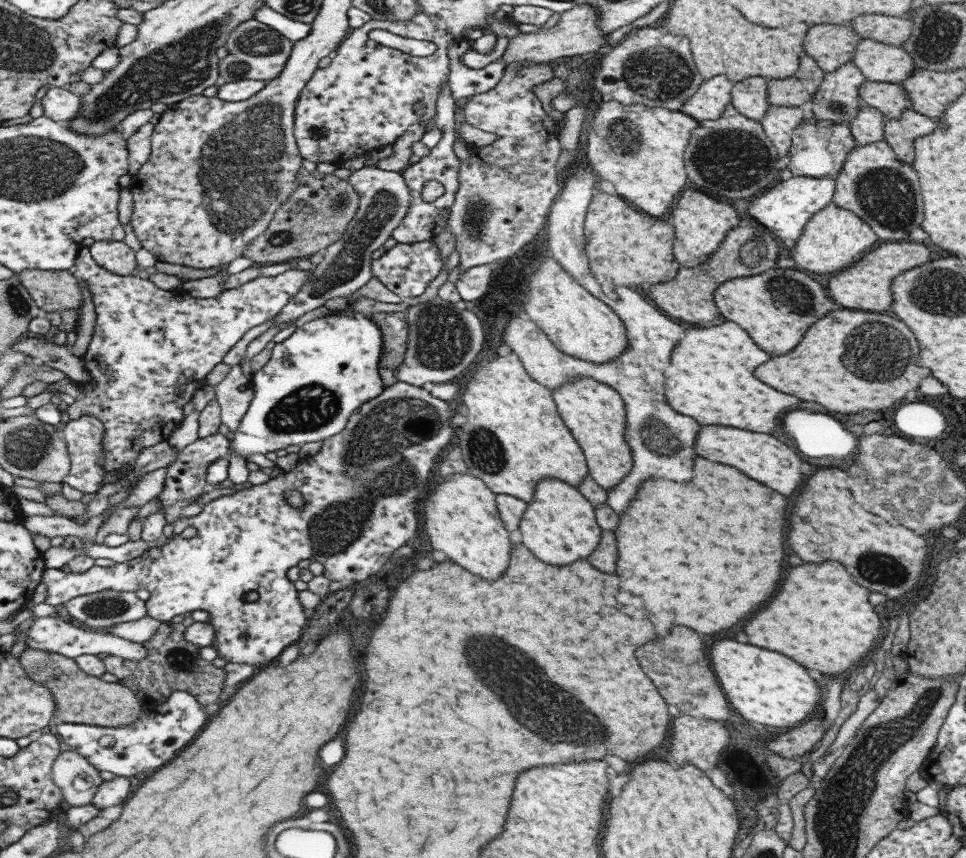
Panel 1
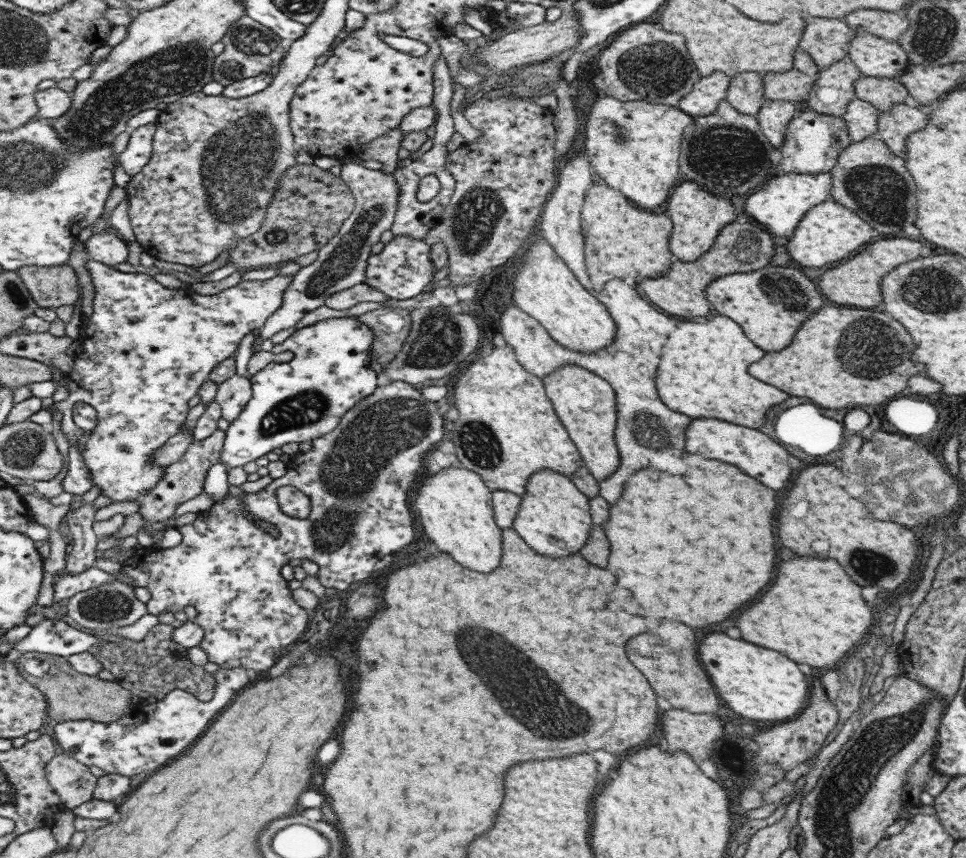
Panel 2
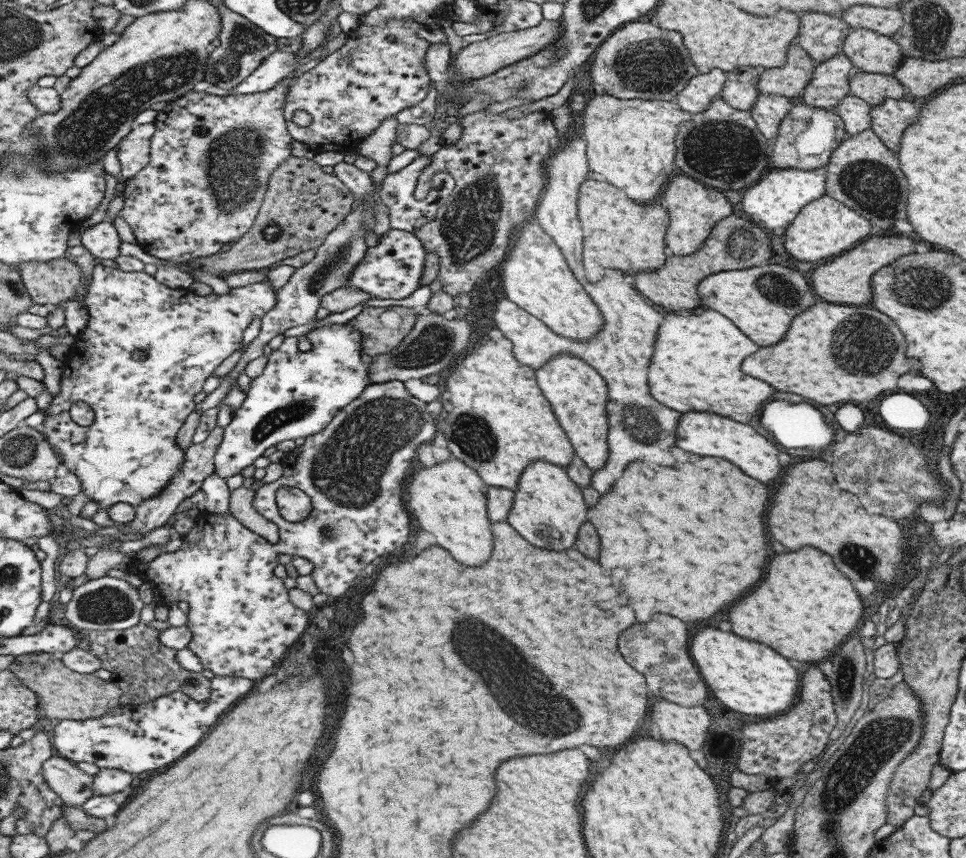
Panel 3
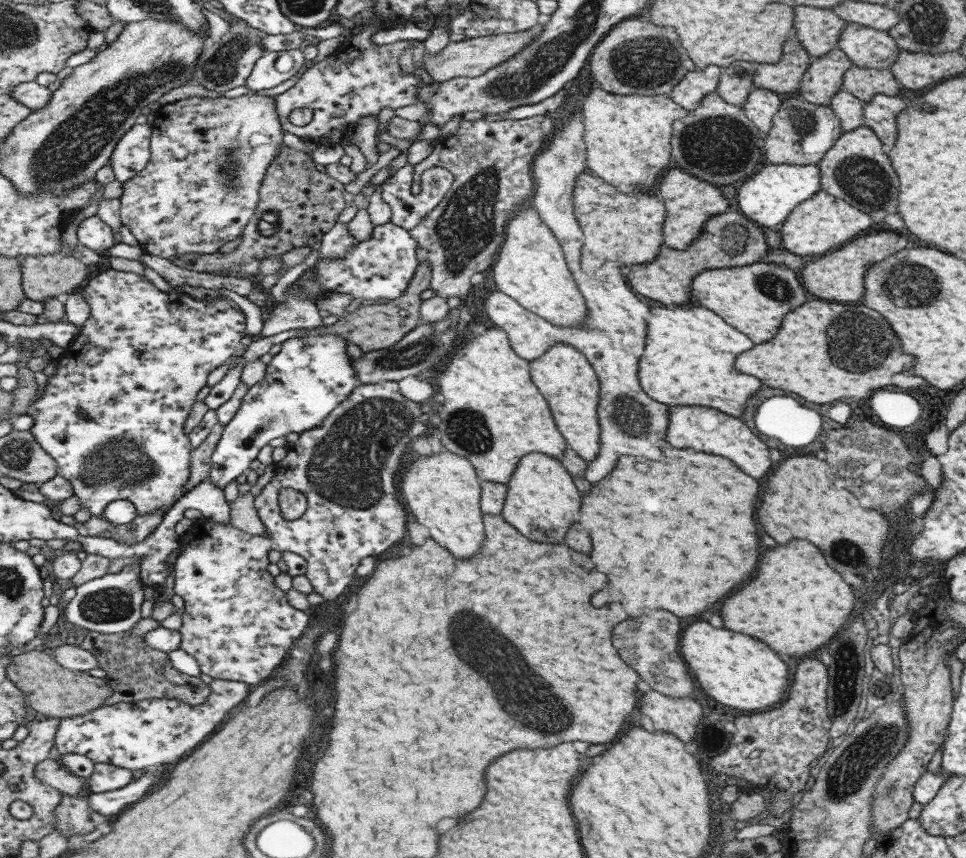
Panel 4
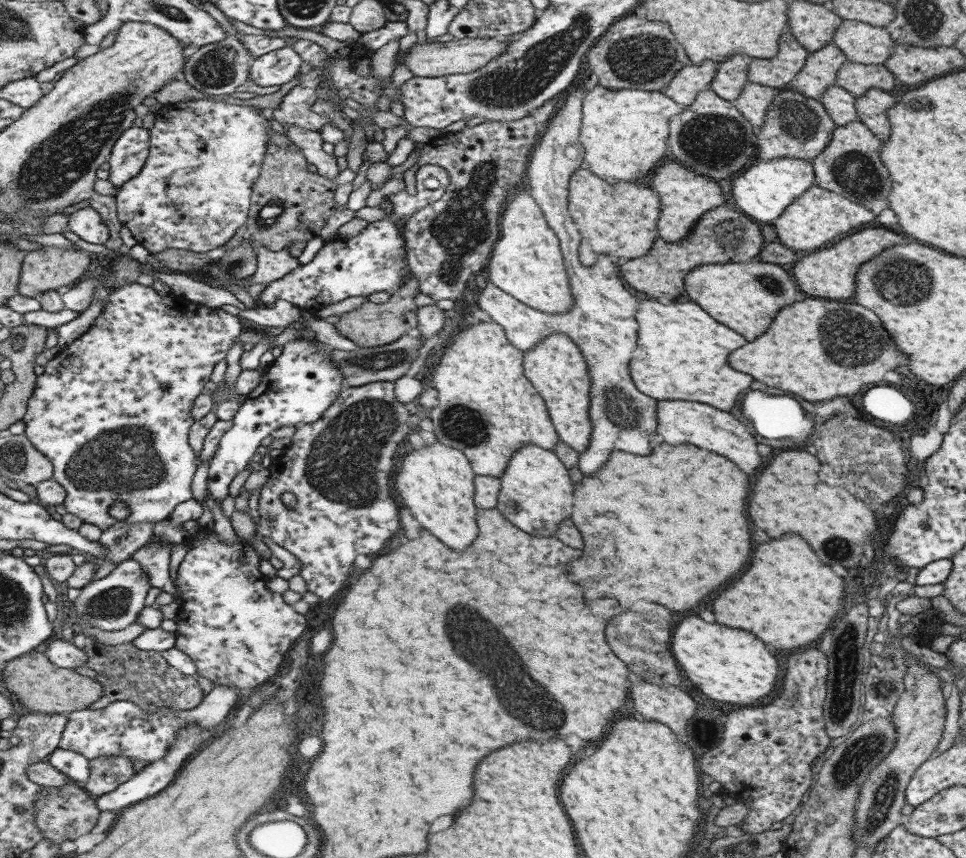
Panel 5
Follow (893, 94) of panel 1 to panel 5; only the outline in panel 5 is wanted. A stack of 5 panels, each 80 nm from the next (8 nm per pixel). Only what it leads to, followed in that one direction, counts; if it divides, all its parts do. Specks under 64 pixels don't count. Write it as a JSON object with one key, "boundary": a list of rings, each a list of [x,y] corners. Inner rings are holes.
{"boundary":[[[845,61],[838,68],[834,84],[844,88],[849,94],[858,97],[869,87],[885,92],[891,90],[897,81],[894,76],[881,65],[862,65]]]}

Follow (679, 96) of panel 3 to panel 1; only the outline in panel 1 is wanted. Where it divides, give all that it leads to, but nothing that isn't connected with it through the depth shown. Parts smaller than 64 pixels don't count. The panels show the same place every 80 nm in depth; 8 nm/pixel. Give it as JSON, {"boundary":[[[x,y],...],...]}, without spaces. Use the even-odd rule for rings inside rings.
{"boundary":[[[722,74],[702,80],[697,90],[683,101],[680,111],[696,121],[713,120],[730,102],[732,86],[733,82]]]}

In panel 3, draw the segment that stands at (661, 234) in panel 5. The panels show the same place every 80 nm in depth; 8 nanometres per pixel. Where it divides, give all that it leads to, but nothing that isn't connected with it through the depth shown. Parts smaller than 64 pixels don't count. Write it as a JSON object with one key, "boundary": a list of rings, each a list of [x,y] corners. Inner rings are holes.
{"boundary":[[[678,171],[671,174],[659,202],[668,214],[668,227],[664,234],[665,250],[679,258],[693,254],[693,251],[697,250],[707,238],[711,227],[721,218],[731,215],[731,204],[723,198],[723,194],[715,192],[713,187],[705,188],[703,183]]]}

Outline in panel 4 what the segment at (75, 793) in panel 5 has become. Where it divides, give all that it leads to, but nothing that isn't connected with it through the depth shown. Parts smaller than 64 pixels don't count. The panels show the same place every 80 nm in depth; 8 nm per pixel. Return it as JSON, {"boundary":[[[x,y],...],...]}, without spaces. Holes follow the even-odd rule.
{"boundary":[[[63,794],[61,804],[57,806],[56,830],[60,830],[63,836],[72,834],[87,834],[95,829],[106,829],[106,823],[109,817],[93,812],[89,806],[87,797],[71,797]]]}

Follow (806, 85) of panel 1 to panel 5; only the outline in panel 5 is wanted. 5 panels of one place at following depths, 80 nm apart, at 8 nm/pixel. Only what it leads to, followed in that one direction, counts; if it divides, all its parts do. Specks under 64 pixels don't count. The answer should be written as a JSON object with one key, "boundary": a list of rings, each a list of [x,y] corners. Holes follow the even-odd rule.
{"boundary":[[[785,30],[779,35],[777,52],[771,58],[750,57],[747,80],[774,89],[791,88],[794,76],[807,55],[808,51],[793,38],[789,30]]]}

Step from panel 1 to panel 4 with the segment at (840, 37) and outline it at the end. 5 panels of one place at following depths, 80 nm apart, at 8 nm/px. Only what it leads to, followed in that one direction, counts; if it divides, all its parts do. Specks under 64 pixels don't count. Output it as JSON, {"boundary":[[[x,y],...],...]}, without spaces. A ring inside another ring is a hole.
{"boundary":[[[797,6],[793,8],[792,38],[810,54],[820,57],[836,47],[837,39],[846,22],[831,10]]]}

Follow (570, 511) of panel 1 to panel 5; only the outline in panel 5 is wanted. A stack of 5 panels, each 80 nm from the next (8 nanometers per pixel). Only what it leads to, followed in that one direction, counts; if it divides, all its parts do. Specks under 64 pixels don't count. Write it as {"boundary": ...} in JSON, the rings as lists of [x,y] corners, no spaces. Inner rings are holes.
{"boundary":[[[522,446],[513,451],[505,465],[497,495],[496,509],[519,530],[541,538],[555,537],[555,529],[561,520],[569,518],[573,504],[573,488],[565,465],[538,446]]]}

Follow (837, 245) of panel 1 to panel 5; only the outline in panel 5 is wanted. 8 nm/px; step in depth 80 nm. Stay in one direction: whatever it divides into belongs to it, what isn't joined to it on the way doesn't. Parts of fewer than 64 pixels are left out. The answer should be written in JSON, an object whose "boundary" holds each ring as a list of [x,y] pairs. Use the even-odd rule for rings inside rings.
{"boundary":[[[815,184],[794,198],[773,222],[778,241],[787,248],[796,250],[814,250],[827,246],[831,241],[844,237],[848,232],[858,230],[863,224],[872,222],[874,214],[868,208],[853,202]]]}

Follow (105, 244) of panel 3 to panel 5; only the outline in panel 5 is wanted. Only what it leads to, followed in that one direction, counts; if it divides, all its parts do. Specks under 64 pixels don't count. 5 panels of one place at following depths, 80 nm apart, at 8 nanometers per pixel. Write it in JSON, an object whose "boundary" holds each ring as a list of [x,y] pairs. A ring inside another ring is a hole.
{"boundary":[[[90,204],[69,215],[68,228],[85,242],[107,244],[112,230],[101,213]]]}

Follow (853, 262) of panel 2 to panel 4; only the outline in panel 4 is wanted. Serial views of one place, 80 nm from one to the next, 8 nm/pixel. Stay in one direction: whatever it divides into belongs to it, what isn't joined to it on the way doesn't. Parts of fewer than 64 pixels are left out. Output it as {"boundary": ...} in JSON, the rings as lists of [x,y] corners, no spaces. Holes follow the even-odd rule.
{"boundary":[[[894,230],[878,233],[865,232],[852,238],[851,241],[847,241],[838,249],[829,251],[829,254],[813,258],[797,274],[803,282],[803,289],[812,298],[835,303],[860,304],[860,300],[865,294],[865,289],[863,289],[865,272],[871,270],[871,266],[875,266],[877,262],[889,258],[891,254],[897,254],[897,251],[904,249],[905,246],[907,246],[907,240]]]}

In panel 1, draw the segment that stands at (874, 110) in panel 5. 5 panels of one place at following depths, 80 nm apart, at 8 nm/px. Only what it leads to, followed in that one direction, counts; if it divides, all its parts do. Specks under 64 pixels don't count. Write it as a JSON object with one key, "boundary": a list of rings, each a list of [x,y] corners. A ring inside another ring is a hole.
{"boundary":[[[902,110],[899,118],[884,120],[883,138],[900,161],[909,163],[913,158],[913,141],[918,136],[929,134],[936,120],[917,114],[916,110]]]}

